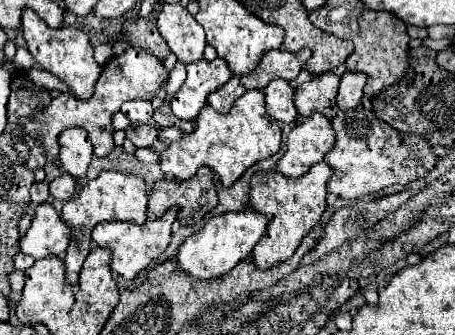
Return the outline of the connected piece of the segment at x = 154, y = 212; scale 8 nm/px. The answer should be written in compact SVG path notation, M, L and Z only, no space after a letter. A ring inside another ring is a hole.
M202 166L198 168L198 174L194 174L192 180L184 182L160 180L150 191L148 198L148 219L155 220L164 216L164 212L172 206L178 208L178 222L180 224L186 224L186 226L196 226L204 214L208 214L212 208L216 208L218 204L218 198L216 198L216 186L214 186L214 178L212 178L212 170L208 166Z

